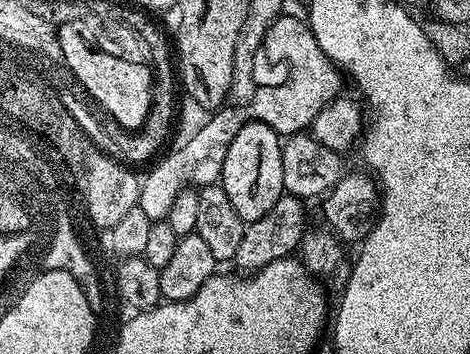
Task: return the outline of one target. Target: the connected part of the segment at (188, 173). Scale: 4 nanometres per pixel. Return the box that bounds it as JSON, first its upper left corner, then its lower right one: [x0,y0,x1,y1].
[137,107,247,221]

